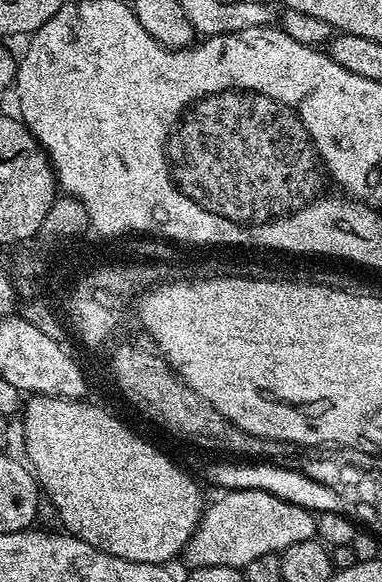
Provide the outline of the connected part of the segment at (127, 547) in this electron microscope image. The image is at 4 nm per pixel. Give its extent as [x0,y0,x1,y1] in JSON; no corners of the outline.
[22,394,206,564]

